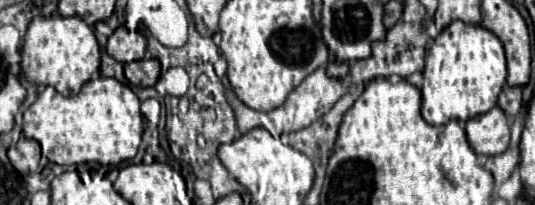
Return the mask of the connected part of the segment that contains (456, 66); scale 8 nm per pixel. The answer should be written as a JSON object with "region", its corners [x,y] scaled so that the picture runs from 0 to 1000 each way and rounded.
{"region":[[[845,102],[826,141],[796,268],[796,327],[789,356],[789,571],[804,610],[830,610],[841,580],[875,590],[879,571],[916,541],[950,376],[935,190],[901,122],[879,122],[867,102]]]}

